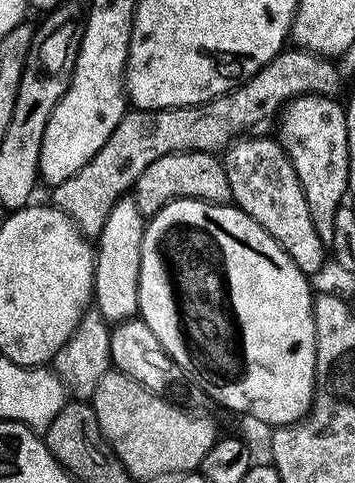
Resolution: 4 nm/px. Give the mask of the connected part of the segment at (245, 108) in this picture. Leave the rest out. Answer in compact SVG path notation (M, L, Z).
M287 47L239 88L212 101L182 105L180 109L132 108L124 113L121 123L113 127L113 135L109 135L105 147L101 147L101 151L97 151L97 155L77 171L77 175L50 190L50 200L56 209L73 218L84 237L98 238L105 227L105 219L109 219L109 211L113 211L125 194L134 190L137 179L141 179L149 163L157 163L157 159L174 153L218 154L231 142L252 131L267 131L271 120L273 125L283 106L294 97L303 97L306 93L338 94L339 69L335 64L332 58L298 47Z

